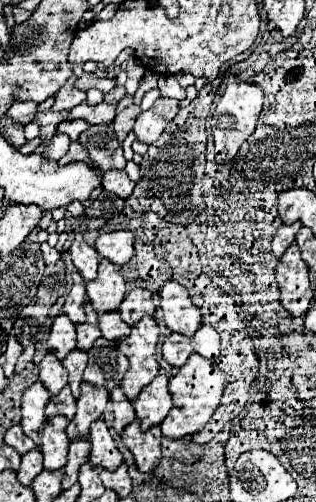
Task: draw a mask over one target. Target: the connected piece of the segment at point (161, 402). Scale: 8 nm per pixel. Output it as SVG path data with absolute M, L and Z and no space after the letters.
M160 373L150 385L146 385L140 395L134 399L136 419L142 423L142 429L160 425L172 407L172 397L168 393L168 377Z

